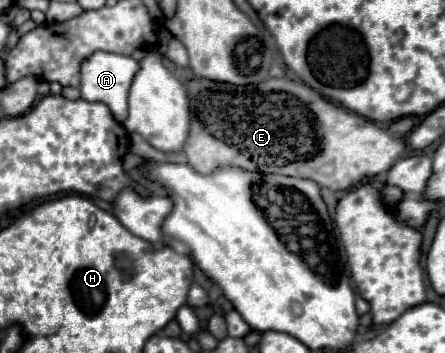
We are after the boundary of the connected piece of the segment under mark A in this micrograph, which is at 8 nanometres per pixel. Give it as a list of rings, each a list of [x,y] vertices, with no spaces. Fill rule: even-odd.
[[[97,51],[93,53],[87,61],[83,61],[81,65],[81,97],[85,101],[99,101],[105,103],[111,113],[115,115],[115,119],[119,123],[123,123],[127,119],[129,113],[129,103],[127,103],[127,95],[129,95],[129,87],[133,83],[133,77],[139,71],[139,61],[135,61],[133,57],[127,55],[117,55],[117,53],[105,53],[105,51]]]

